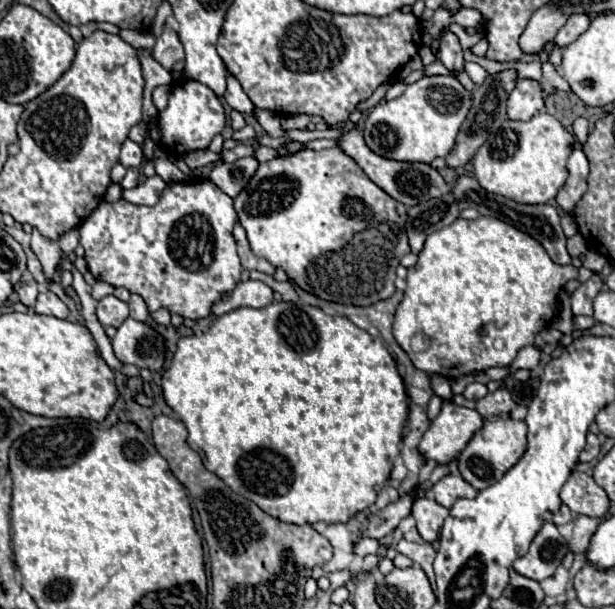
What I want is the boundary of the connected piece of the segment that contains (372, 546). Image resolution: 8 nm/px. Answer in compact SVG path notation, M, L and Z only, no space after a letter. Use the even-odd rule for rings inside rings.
M363 537L355 543L355 555L365 557L365 555L376 554L377 546L380 546L380 544L376 539Z

